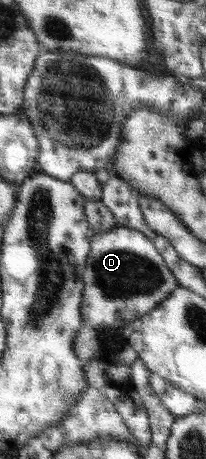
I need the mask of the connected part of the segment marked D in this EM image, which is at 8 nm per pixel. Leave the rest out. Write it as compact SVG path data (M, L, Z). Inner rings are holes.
M118 226L105 234L92 236L90 242L80 304L83 326L92 329L113 327L119 331L129 322L150 313L180 286L179 280L153 246L149 235L141 231Z

